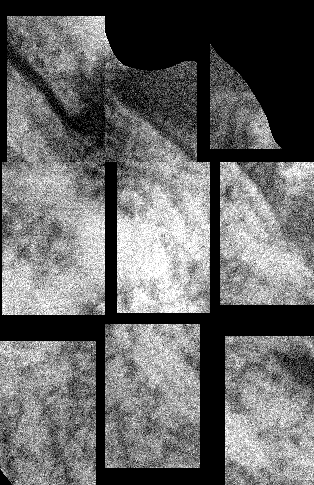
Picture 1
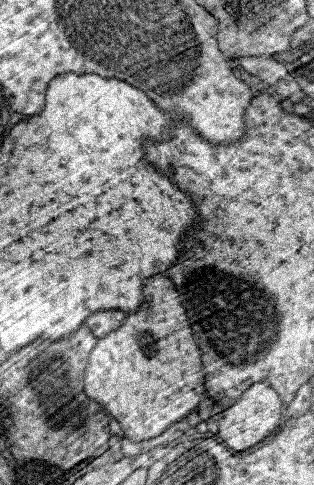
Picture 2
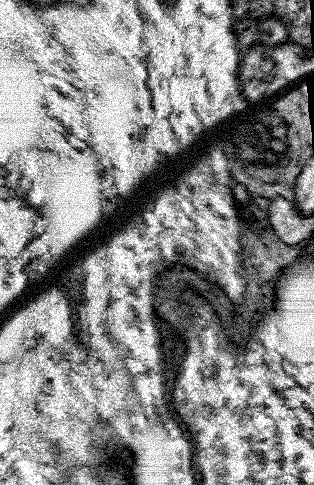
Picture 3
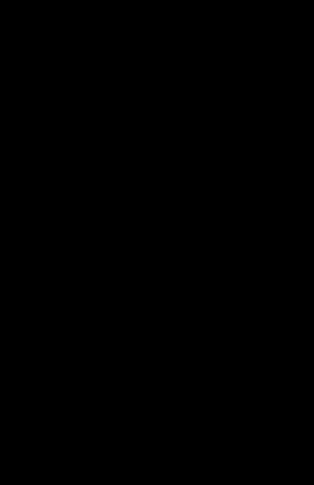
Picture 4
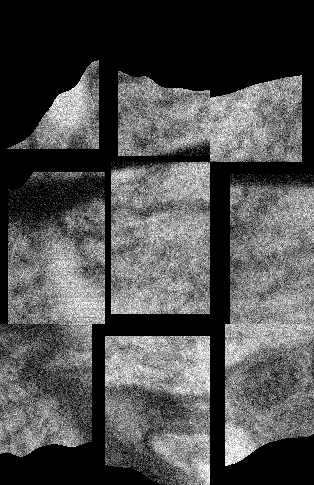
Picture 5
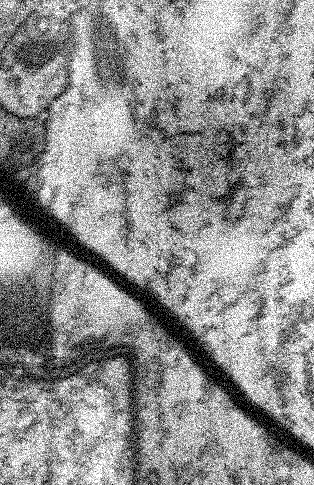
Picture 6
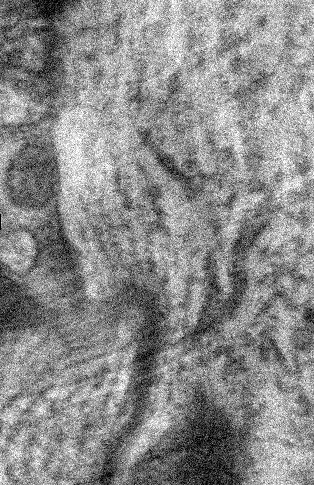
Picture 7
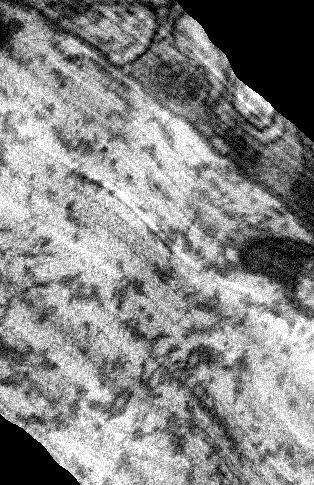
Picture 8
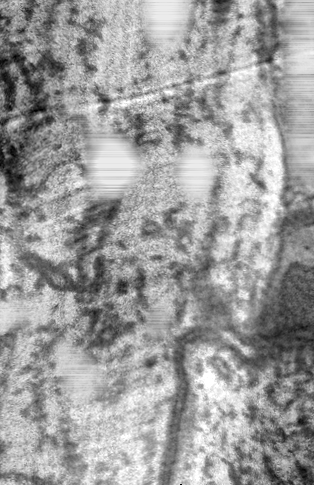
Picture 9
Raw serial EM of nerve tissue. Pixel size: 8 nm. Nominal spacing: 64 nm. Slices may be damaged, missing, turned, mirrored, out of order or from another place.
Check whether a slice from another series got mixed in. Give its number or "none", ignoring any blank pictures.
2

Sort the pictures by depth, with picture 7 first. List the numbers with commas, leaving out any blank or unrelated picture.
7, 3, 5, 8, 9, 1, 6

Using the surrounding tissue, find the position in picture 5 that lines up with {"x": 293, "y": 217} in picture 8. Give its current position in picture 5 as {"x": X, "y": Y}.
{"x": 68, "y": 369}

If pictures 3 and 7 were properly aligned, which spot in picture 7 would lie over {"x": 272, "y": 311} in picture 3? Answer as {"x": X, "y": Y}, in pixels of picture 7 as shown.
{"x": 39, "y": 336}

